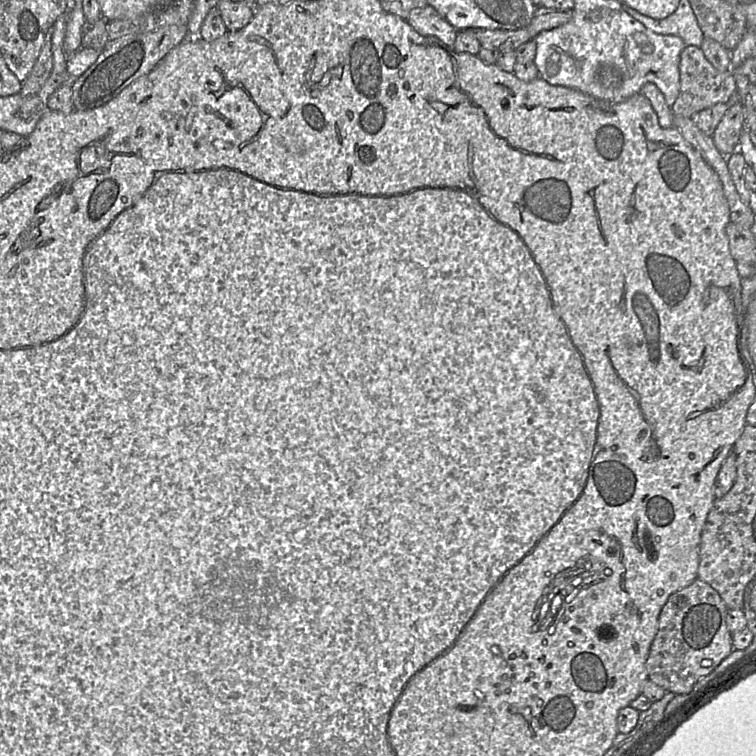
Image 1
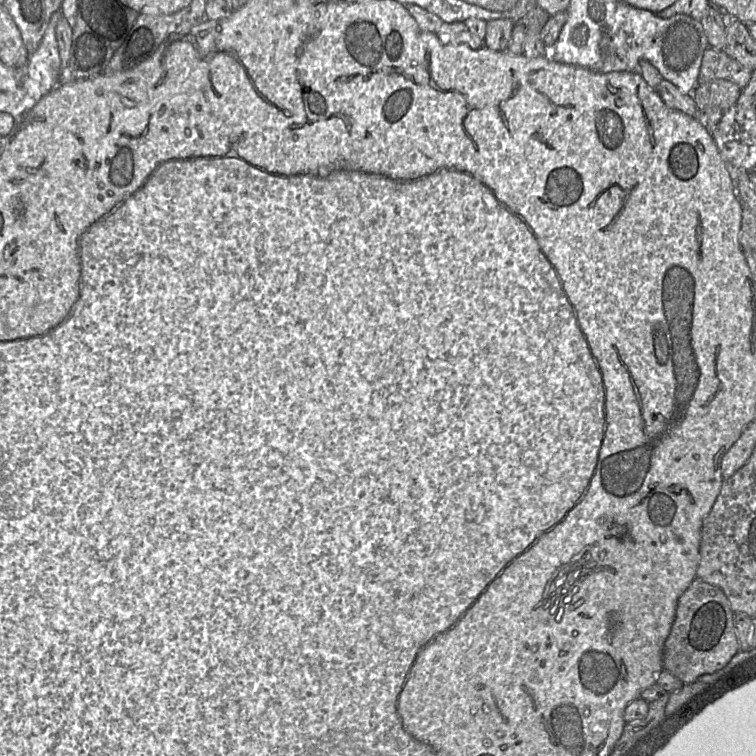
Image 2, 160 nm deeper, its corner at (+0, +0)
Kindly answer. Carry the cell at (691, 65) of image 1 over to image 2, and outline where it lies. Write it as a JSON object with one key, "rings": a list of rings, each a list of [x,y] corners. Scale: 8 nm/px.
{"rings":[[[709,47],[703,54],[698,85],[715,79],[725,79],[742,90],[749,83],[752,72],[722,50]]]}

